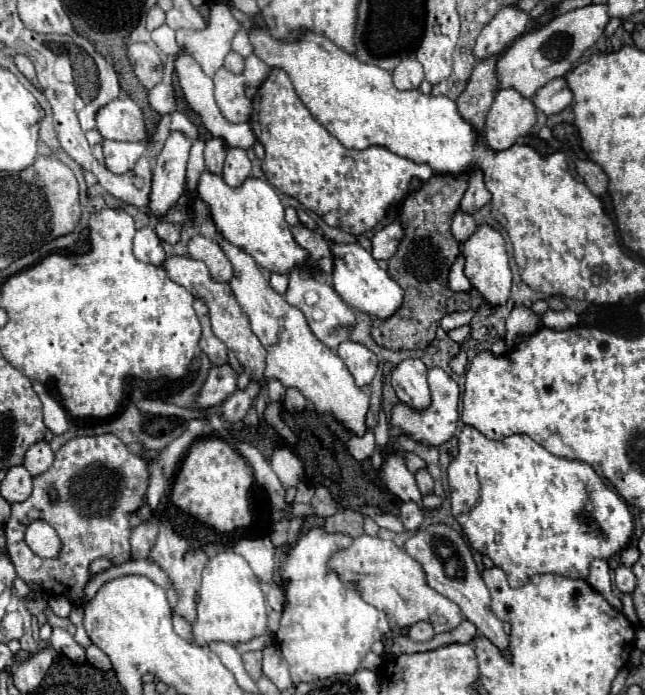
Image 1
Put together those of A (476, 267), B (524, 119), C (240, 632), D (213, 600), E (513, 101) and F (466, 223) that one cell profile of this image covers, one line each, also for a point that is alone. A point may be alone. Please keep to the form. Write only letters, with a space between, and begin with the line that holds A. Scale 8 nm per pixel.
A
B E
C D
F

